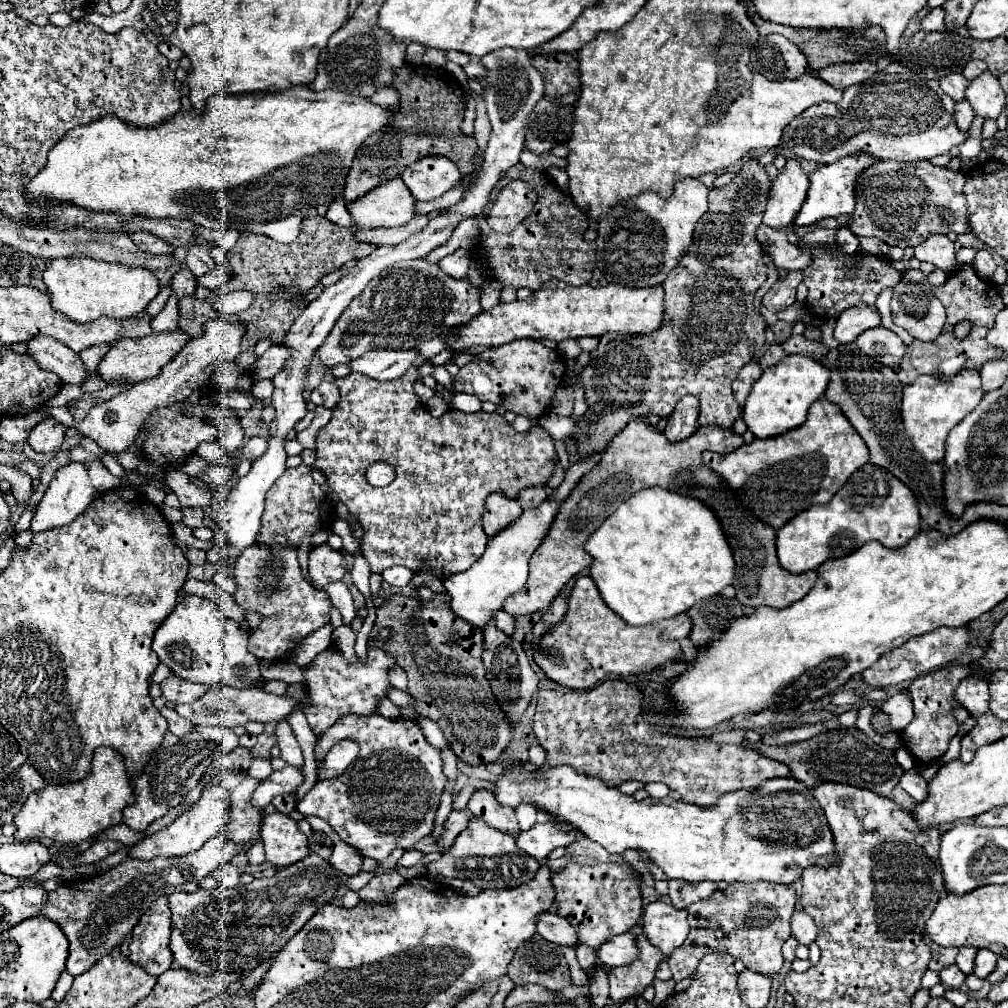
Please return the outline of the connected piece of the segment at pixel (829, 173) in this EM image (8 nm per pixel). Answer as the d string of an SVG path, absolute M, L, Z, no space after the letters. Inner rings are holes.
M846 156L834 164L826 164L818 168L814 174L810 174L810 190L806 194L806 200L794 218L794 226L812 226L824 218L838 218L842 214L852 214L854 212L854 180L858 178L858 172L866 168L866 164L874 164L874 158L868 156Z

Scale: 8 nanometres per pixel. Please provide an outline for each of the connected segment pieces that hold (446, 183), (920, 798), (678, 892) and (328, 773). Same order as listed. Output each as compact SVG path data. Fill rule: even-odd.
M426 156L408 166L400 176L417 201L430 201L448 192L462 174L446 156Z
M910 770L910 772L904 772L902 778L900 778L900 786L914 796L916 802L924 802L926 794L928 794L928 782L920 776L918 770Z
M668 880L668 886L670 886L670 892L668 892L670 902L676 908L688 908L694 902L710 898L712 892L718 890L716 882L696 882L696 884L690 884L686 880Z
M342 740L338 744L334 744L334 748L326 754L326 760L322 764L318 764L318 776L326 776L326 778L334 778L340 776L358 756L358 744L354 744L354 740Z

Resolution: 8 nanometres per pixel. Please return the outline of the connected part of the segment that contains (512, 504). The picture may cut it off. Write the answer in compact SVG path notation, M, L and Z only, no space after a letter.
M494 492L486 500L486 508L482 514L482 526L488 536L498 534L502 528L506 528L512 520L516 520L522 512L522 506L518 500L506 498L502 492Z

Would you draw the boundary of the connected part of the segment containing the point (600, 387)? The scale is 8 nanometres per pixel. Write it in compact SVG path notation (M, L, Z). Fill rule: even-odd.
M748 160L728 186L712 188L708 194L708 212L698 220L694 240L688 252L664 280L666 324L658 332L646 336L606 334L604 338L600 338L598 348L590 352L592 362L584 368L580 382L586 386L586 402L588 408L596 412L598 422L590 422L590 428L594 432L592 438L576 438L580 456L602 452L606 444L632 418L644 418L650 412L658 416L670 416L676 402L686 394L692 394L700 400L700 426L732 428L734 422L742 416L742 406L734 400L730 384L734 376L740 372L740 368L750 362L752 348L756 352L766 342L766 322L754 310L754 294L766 282L766 266L762 262L762 246L756 240L756 228L762 222L768 192L770 178L766 170L758 164L758 160Z

